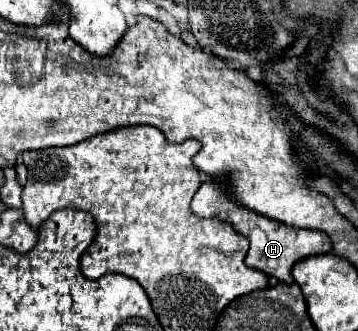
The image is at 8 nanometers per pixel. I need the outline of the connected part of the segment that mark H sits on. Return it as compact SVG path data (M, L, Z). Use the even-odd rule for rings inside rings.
M206 176L206 180L202 182L200 190L196 192L196 196L192 198L192 212L198 218L220 218L230 222L242 236L246 236L250 240L250 250L246 254L246 264L250 268L256 268L268 276L278 278L280 282L292 284L292 266L306 258L306 256L314 256L314 254L326 254L332 250L330 238L324 232L318 230L304 230L304 228L294 228L288 224L282 224L278 220L266 218L262 214L256 214L252 210L248 210L246 206L240 206L226 190L224 182L214 180L212 176Z

